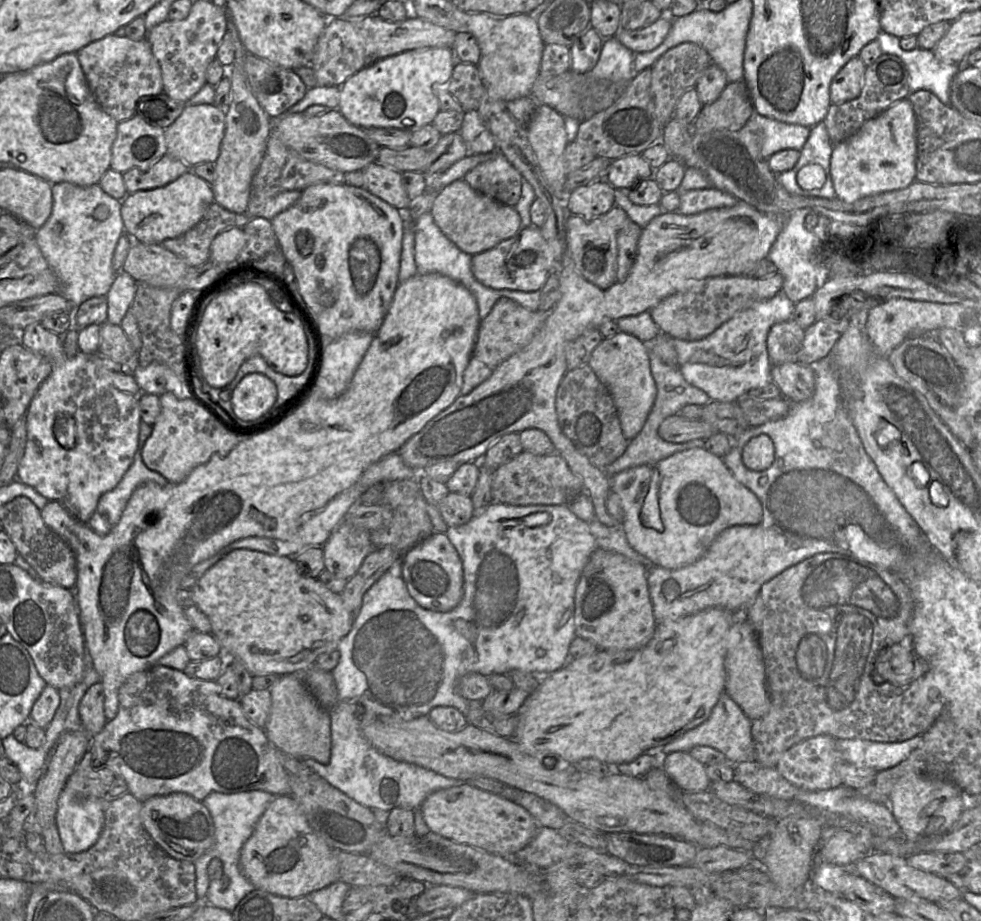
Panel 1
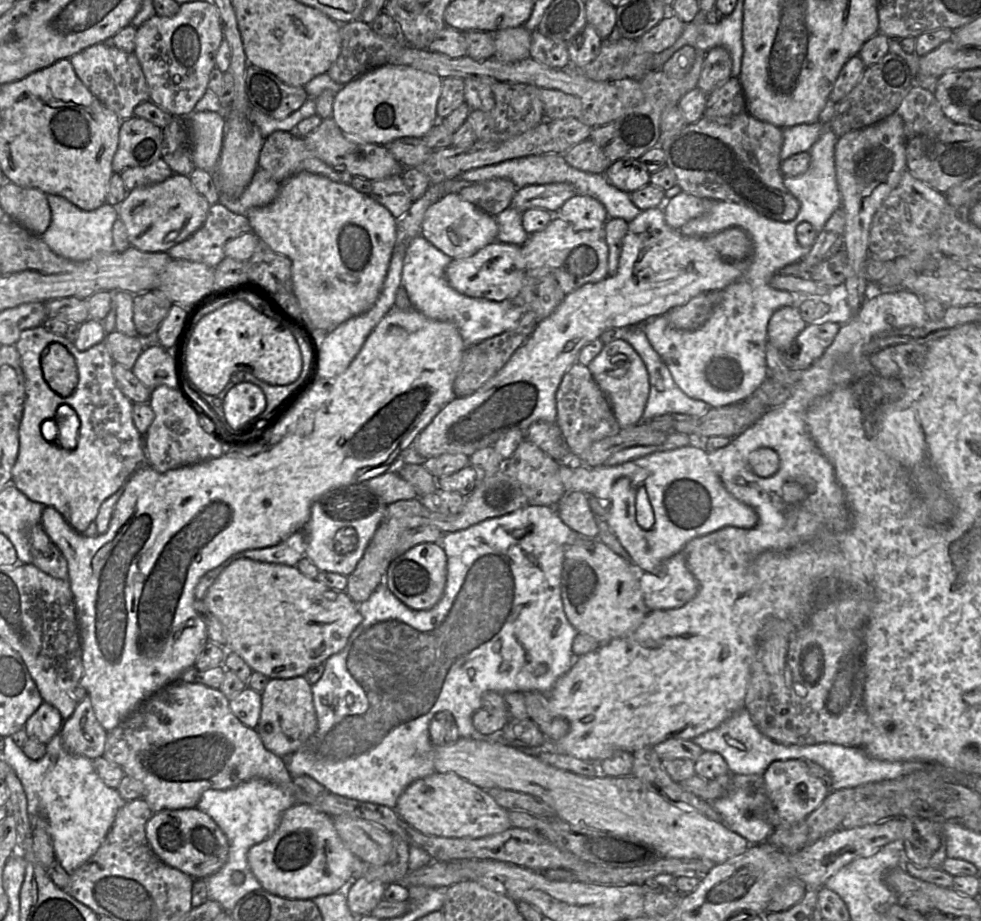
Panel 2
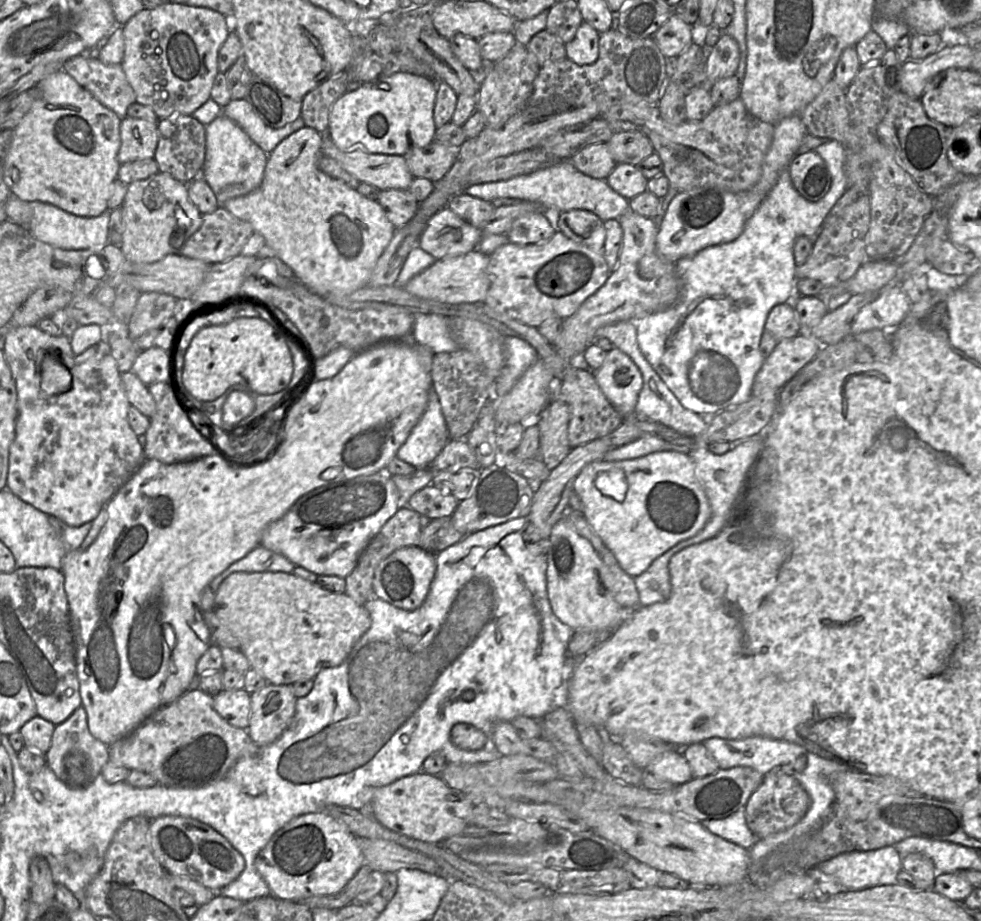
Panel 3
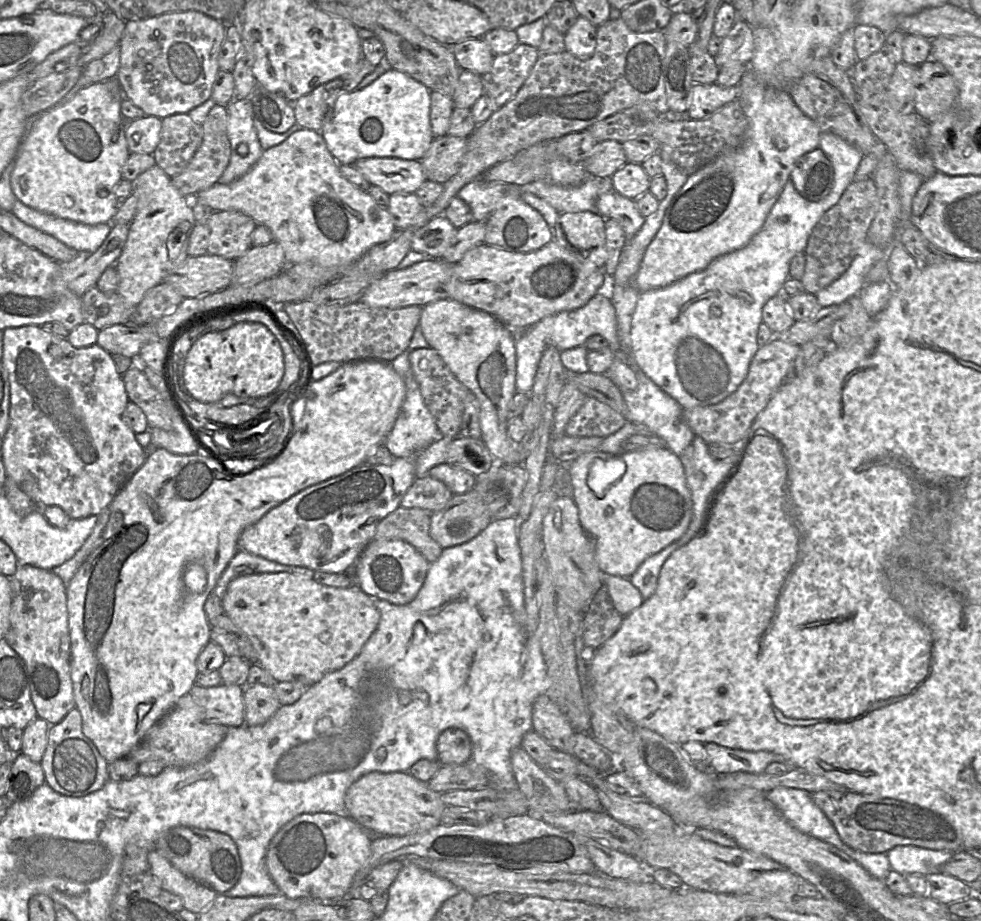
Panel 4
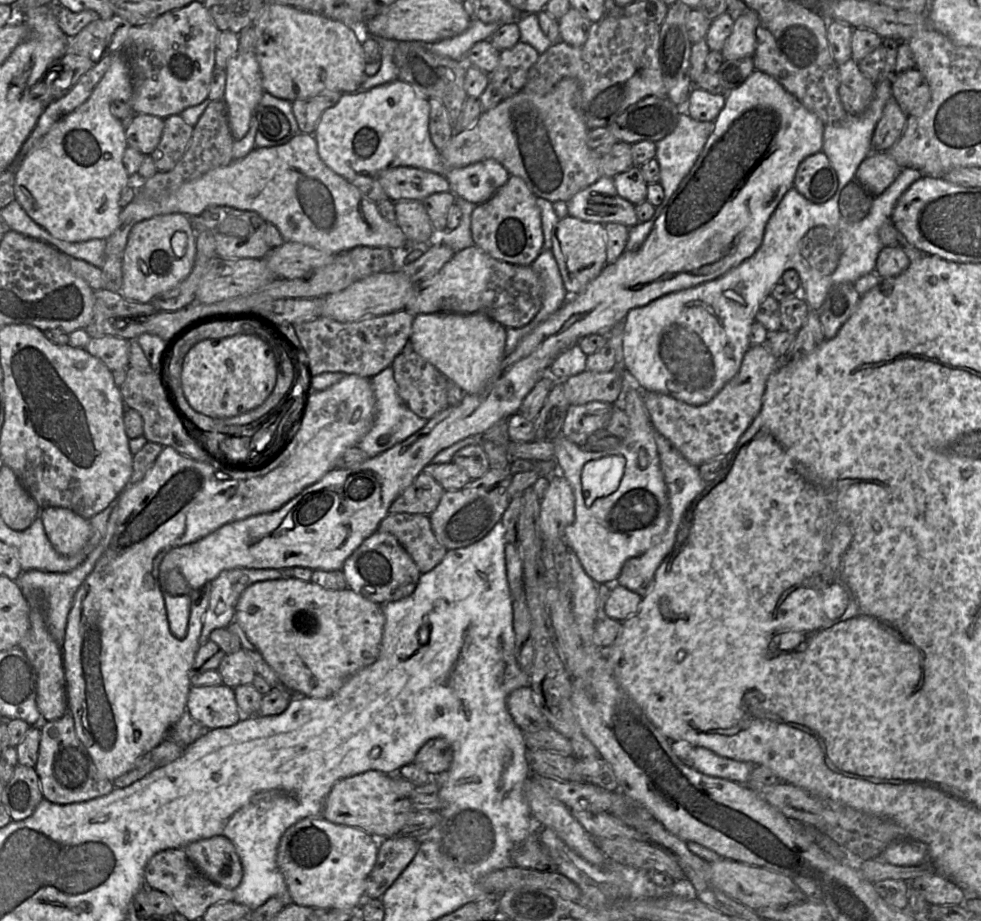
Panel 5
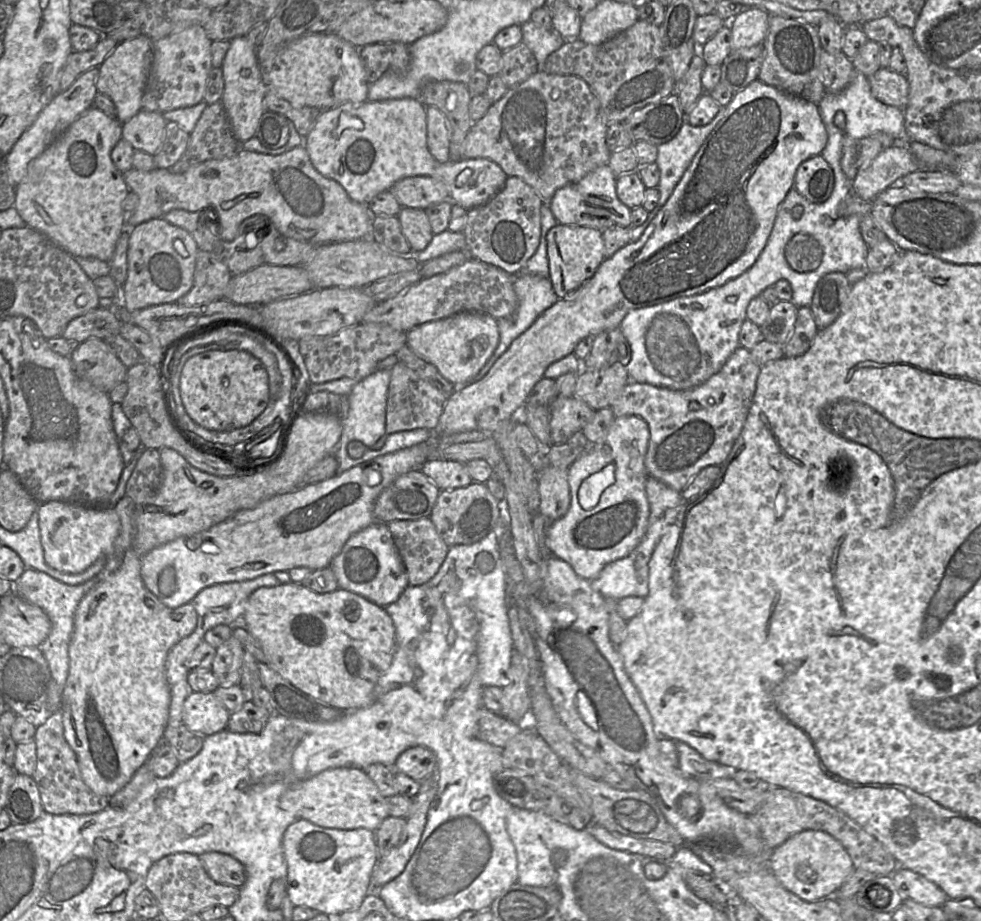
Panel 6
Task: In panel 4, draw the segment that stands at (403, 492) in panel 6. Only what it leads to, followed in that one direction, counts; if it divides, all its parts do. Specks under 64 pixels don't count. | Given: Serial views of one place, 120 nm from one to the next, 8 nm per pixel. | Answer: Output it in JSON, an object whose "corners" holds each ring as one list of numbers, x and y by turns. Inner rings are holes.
{"corners":[[426,475,416,478,401,499,400,506,437,512,447,505,453,495,443,482]]}

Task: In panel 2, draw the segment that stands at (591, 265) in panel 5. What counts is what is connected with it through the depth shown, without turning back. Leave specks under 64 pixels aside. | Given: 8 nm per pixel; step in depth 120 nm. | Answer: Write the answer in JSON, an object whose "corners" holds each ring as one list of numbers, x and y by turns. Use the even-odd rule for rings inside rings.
{"corners":[[576,193,563,203,556,215,570,223,577,231,604,227,609,218,601,202]]}

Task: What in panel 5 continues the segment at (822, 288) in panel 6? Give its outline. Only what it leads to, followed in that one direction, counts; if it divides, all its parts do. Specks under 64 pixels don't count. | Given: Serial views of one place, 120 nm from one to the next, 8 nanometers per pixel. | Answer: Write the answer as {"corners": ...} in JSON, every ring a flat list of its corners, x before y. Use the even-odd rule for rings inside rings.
{"corners":[[839,282,833,284,818,310,826,339,834,338,841,327,855,313,861,300,860,294,852,283]]}

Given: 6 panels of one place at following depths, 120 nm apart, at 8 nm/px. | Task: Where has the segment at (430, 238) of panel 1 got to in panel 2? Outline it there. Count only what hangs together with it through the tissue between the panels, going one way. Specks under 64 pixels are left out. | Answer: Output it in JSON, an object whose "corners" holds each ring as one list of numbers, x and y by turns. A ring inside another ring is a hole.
{"corners":[[423,236,410,243,403,259,400,286,404,288,411,307,429,319,448,322,456,326,466,347,516,328,521,317,529,310,520,293,512,299,491,301,473,298,457,292,448,283,445,269,452,258,441,252]]}

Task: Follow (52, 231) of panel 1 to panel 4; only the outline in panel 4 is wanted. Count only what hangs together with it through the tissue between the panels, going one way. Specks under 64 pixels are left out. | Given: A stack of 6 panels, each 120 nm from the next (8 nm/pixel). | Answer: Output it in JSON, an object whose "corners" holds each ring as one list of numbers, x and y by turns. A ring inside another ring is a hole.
{"corners":[[16,200,12,208,20,221,48,234,77,252,94,253,109,235,112,223,87,225,37,211]]}

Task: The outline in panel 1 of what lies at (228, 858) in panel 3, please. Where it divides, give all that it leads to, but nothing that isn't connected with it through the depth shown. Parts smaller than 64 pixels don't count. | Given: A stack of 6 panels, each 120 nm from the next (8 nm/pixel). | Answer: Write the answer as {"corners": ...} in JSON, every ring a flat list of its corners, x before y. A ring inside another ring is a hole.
{"corners":[[186,793,153,796,142,803,140,815,145,830,174,859,194,863,214,845,215,827,209,810]]}

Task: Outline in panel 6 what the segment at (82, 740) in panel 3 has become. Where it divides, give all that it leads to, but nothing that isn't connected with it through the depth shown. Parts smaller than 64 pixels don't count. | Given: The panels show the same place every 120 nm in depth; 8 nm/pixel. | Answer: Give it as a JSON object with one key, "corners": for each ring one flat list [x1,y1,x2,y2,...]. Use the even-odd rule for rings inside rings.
{"corners":[[60,711,54,712,36,728,34,741,37,760,32,777,40,793,43,811,55,815,88,815,108,806,110,797,96,794,83,781,76,754,64,737]]}

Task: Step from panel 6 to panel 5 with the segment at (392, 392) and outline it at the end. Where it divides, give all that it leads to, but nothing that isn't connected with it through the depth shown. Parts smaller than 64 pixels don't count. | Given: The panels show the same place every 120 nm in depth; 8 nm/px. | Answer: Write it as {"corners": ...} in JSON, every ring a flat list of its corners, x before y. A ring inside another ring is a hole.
{"corners":[[416,352,400,353,393,361,394,379,398,387,398,394,407,407,426,420,448,407,447,383,448,379,430,362]]}

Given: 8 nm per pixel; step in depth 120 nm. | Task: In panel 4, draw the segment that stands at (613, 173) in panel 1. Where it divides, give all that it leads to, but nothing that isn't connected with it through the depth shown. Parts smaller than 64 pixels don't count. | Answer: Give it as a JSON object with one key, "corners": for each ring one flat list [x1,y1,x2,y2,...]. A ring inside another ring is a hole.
{"corners":[[626,162,610,179,616,192,632,200,649,191,651,180,641,164,634,162]]}

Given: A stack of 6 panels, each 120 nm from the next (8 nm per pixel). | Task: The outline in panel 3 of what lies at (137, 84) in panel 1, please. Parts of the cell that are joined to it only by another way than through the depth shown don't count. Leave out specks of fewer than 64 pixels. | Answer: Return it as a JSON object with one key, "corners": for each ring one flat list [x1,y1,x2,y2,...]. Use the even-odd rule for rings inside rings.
{"corners":[[85,53,64,62,63,70,120,119,127,117,128,107,136,102,121,64,106,65,96,55]]}

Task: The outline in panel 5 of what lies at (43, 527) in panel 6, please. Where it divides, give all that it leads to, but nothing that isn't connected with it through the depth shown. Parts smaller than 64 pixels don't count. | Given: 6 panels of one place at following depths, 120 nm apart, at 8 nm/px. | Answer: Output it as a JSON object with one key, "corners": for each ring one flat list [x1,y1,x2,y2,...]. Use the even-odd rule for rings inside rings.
{"corners":[[47,507,41,509,47,538,53,548,65,556,73,556,81,551,91,537,92,528,88,519,70,509]]}

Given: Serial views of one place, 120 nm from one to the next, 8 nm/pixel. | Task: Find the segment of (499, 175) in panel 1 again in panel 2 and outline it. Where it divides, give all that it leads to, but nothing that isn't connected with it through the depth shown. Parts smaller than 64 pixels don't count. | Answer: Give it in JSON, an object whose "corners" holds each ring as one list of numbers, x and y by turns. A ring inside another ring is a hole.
{"corners":[[498,178,465,186,458,195,484,212,497,216,510,206,516,191,511,180]]}

